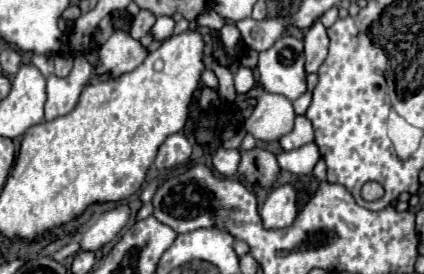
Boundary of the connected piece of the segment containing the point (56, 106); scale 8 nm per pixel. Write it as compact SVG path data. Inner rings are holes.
M76 58L70 76L48 78L48 100L44 104L44 118L54 120L58 116L68 114L84 90L86 82L92 78L92 66L86 58Z

